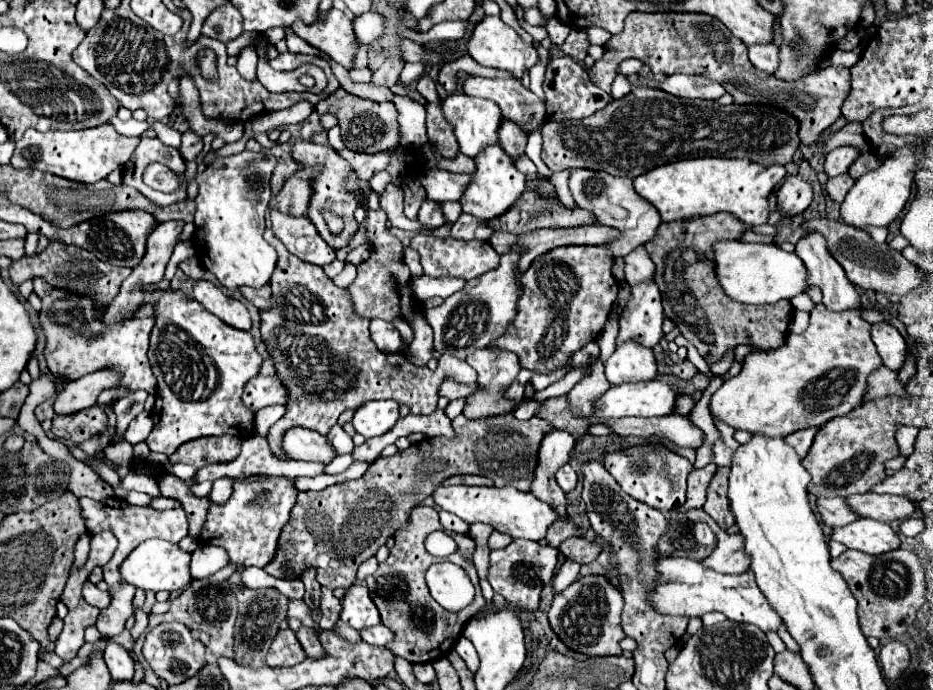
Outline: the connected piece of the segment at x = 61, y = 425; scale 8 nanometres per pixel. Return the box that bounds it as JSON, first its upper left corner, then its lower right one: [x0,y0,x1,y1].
[53,406,107,444]

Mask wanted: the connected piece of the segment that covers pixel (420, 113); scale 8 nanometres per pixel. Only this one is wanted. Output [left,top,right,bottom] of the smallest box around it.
[393,96,427,148]

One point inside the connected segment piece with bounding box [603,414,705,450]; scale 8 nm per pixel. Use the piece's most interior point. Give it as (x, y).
(678, 429)

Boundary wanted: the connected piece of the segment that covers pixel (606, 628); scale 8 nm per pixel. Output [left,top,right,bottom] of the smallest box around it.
[549,574,625,656]

